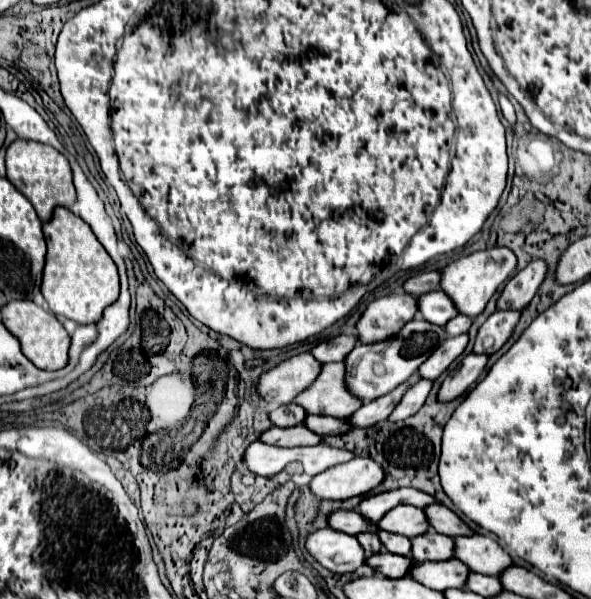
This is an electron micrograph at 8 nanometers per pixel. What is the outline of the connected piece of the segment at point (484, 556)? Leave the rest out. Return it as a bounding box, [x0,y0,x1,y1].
[453,535,513,575]

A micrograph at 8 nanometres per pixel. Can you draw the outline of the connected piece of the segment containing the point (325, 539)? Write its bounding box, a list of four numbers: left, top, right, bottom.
[305,529,365,573]

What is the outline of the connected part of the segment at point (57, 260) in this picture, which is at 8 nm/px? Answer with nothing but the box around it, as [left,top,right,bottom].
[41,207,119,323]

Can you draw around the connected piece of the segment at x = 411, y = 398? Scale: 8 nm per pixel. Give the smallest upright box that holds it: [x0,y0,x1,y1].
[387,379,433,421]

